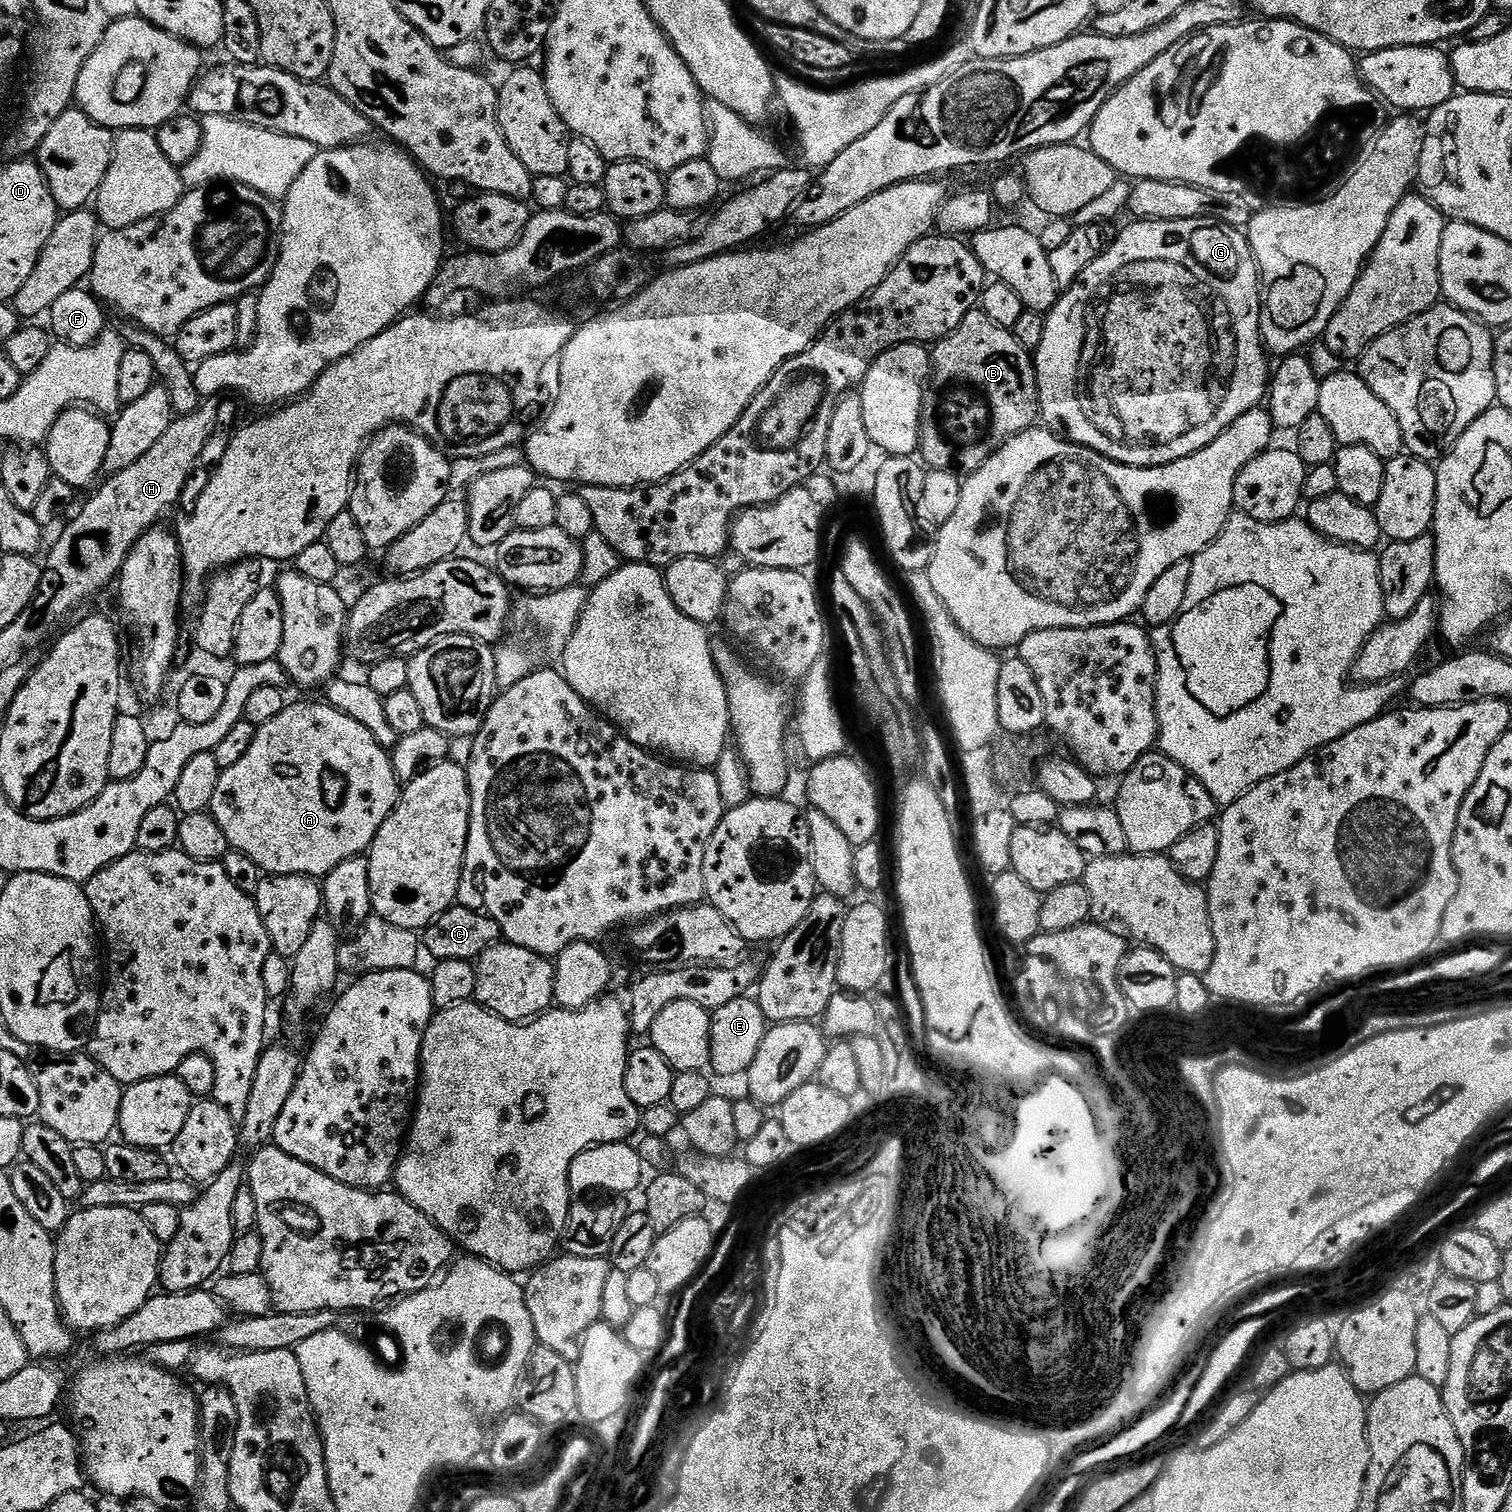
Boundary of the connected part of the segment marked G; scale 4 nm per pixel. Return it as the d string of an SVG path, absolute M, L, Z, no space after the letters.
M1137 220L1128 222L1116 233L1116 241L1068 288L1063 289L1055 306L1044 316L1046 330L1042 334L1042 346L1034 353L1036 365L1036 385L1040 401L1039 419L1051 431L1067 438L1074 444L1094 450L1119 464L1129 464L1135 468L1157 468L1163 464L1173 464L1214 442L1242 414L1265 403L1270 383L1269 353L1260 335L1260 310L1262 289L1260 267L1248 244L1247 235L1229 224L1219 224L1217 220L1183 220L1182 222L1158 222L1157 220Z

